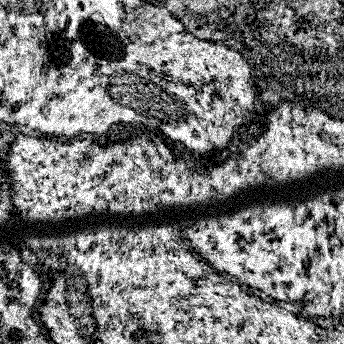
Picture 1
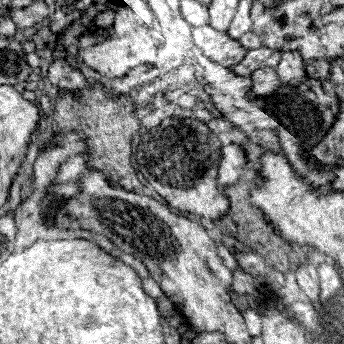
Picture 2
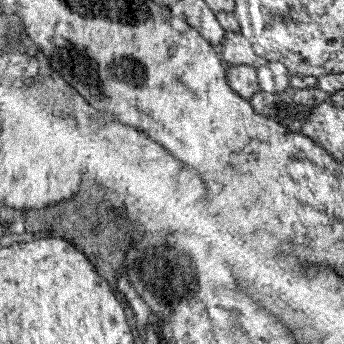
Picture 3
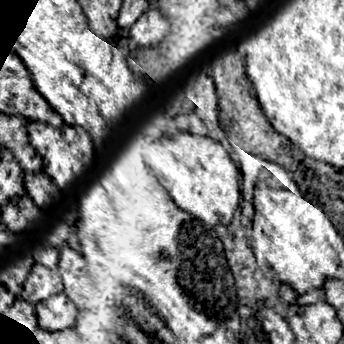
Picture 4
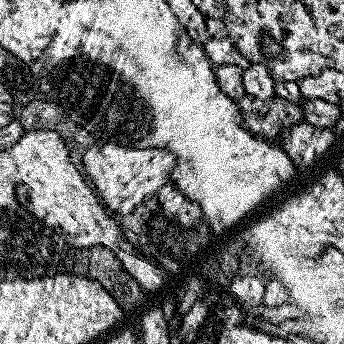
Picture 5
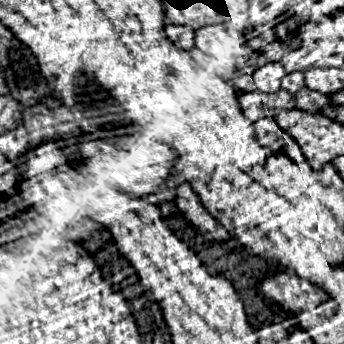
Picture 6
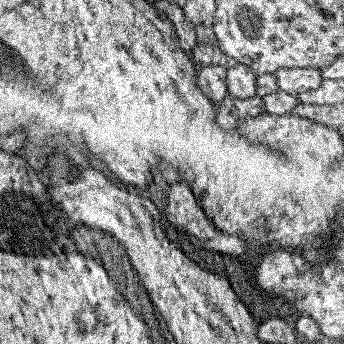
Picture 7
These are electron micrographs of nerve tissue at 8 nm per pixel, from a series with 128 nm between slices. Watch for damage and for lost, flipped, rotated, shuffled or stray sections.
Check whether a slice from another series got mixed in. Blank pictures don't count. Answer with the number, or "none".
1

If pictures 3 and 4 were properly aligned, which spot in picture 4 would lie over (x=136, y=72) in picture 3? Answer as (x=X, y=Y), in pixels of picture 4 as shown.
(x=157, y=251)

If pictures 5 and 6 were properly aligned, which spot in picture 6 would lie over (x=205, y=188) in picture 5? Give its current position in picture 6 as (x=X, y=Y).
(x=223, y=196)

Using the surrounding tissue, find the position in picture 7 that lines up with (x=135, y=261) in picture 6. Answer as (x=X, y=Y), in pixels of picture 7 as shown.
(x=145, y=266)

